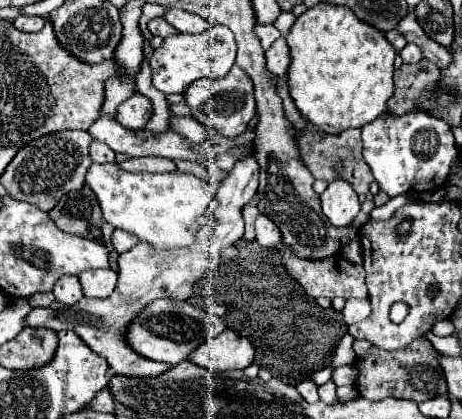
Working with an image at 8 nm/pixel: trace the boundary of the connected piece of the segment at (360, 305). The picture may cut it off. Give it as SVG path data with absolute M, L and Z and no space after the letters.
M349 298L341 314L347 324L361 322L363 318L367 318L371 314L371 302L369 302L369 298Z

